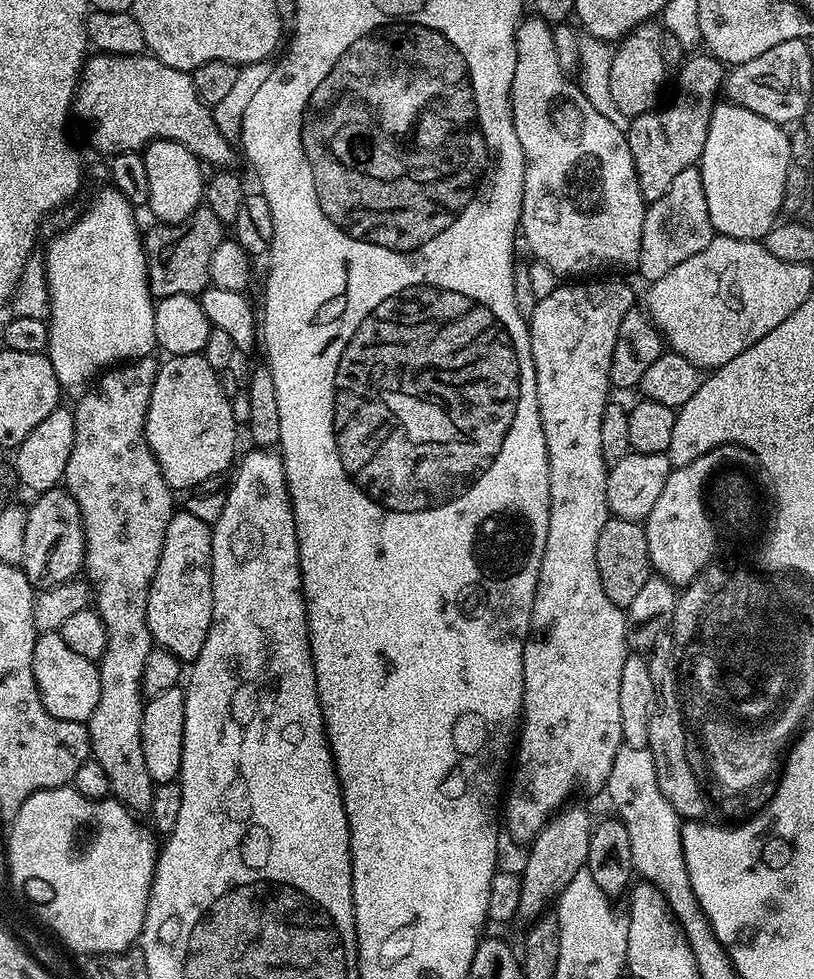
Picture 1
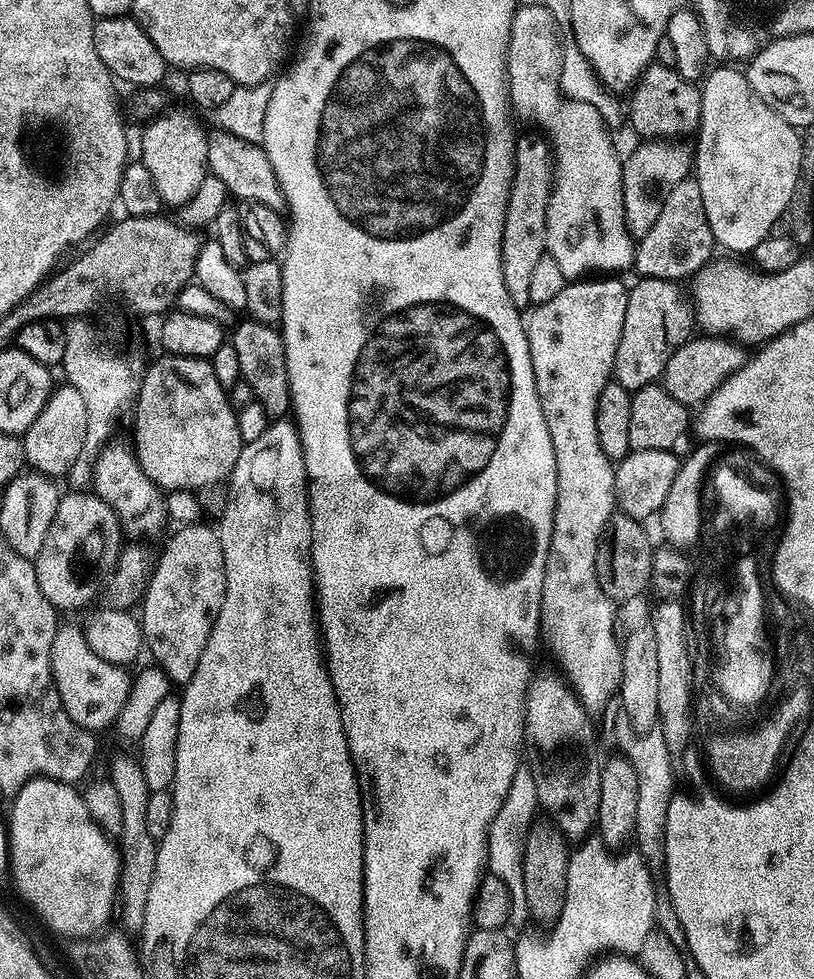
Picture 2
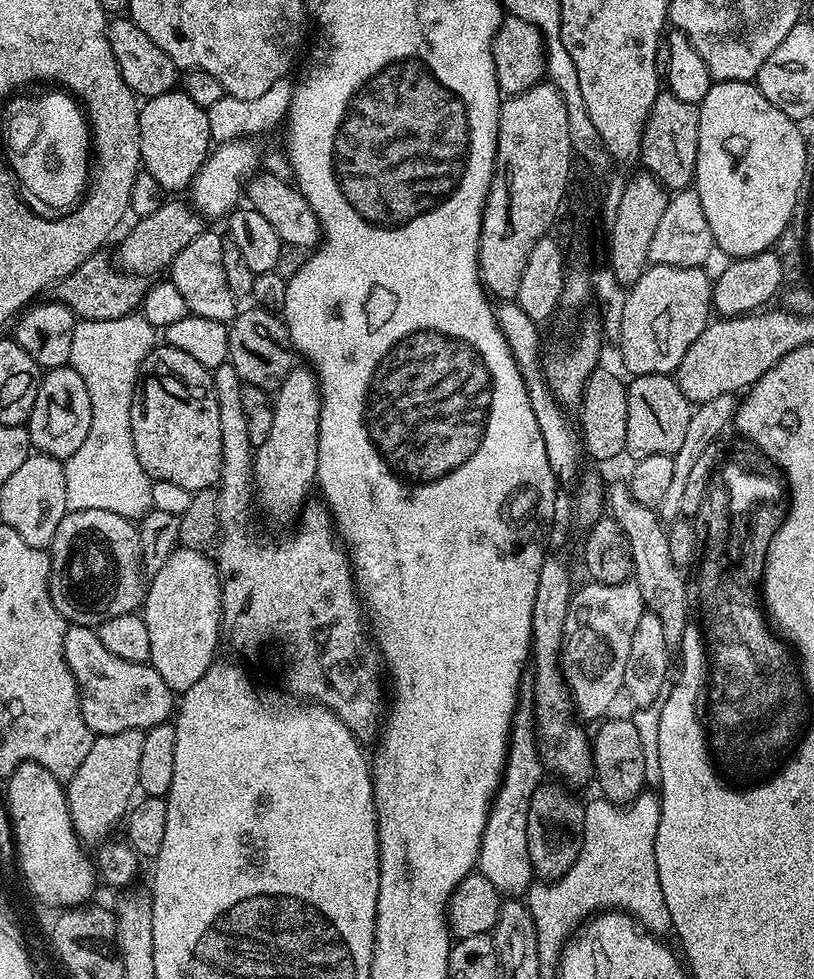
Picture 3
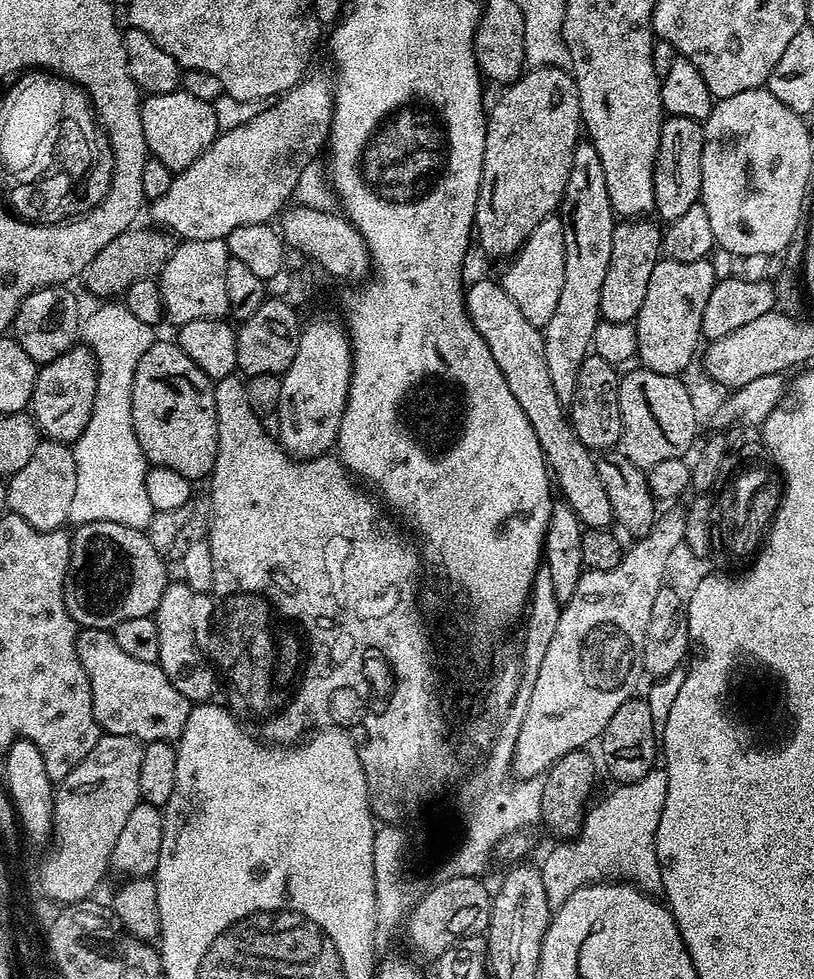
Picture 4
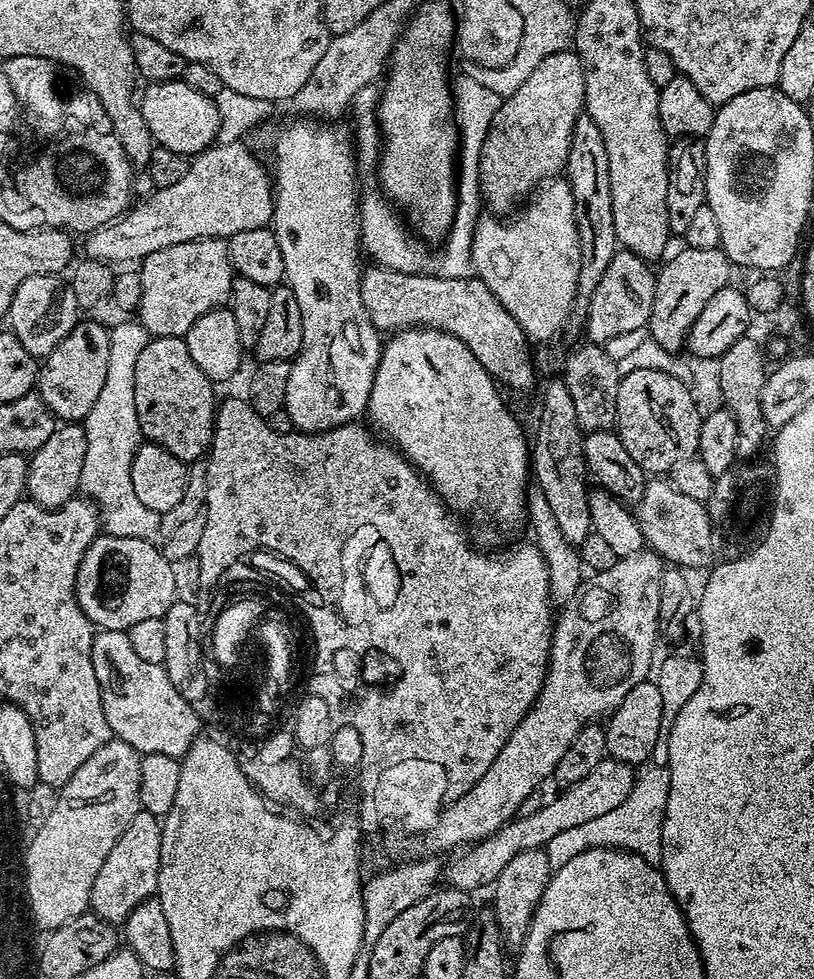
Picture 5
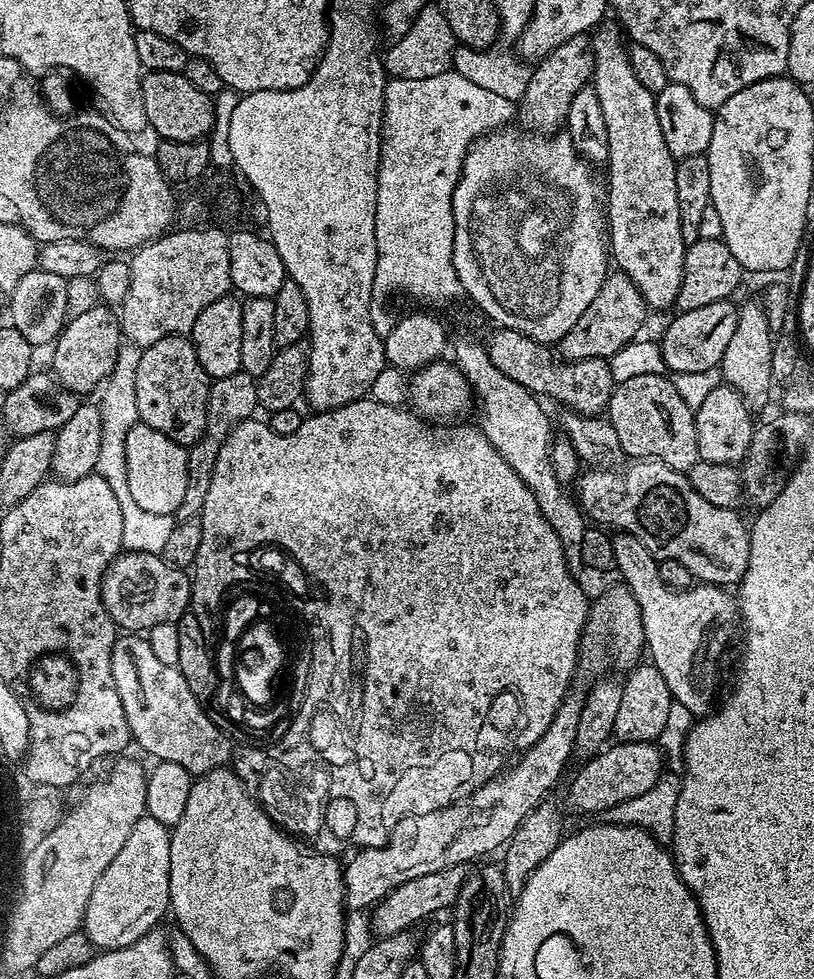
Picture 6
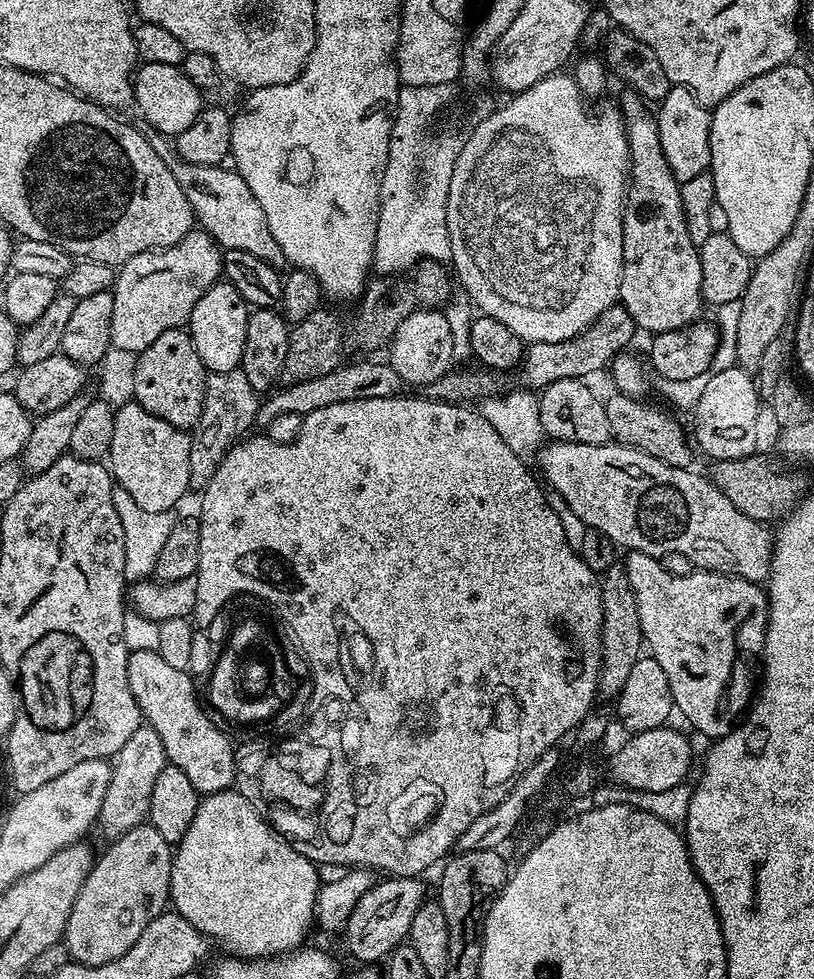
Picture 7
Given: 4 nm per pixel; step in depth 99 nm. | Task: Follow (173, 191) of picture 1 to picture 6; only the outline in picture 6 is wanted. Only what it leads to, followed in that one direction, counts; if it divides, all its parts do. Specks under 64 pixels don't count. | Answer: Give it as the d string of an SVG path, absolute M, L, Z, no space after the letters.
M148 72L142 79L142 102L146 106L148 128L156 131L160 140L203 141L215 122L213 97L186 82L183 72Z

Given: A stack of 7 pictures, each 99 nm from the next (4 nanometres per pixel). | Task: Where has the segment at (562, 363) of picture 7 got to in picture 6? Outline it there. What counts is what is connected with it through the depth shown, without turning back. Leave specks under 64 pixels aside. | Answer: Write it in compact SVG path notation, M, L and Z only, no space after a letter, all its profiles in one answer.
M613 271L604 280L594 302L590 302L585 313L578 318L578 322L558 341L559 355L565 360L572 361L598 357L608 360L624 345L637 339L646 320L646 314L648 314L647 304L641 292L634 286L634 282L630 281L624 272Z

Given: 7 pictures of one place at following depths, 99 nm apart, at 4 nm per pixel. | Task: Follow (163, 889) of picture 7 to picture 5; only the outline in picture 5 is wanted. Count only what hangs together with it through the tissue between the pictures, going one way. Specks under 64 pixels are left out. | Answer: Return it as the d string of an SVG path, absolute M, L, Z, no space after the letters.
M141 811L134 814L130 826L122 830L122 838L114 842L114 850L102 862L98 878L94 878L94 890L90 890L90 908L107 924L123 925L128 915L144 900L156 896L158 870L162 862L162 820L161 817Z

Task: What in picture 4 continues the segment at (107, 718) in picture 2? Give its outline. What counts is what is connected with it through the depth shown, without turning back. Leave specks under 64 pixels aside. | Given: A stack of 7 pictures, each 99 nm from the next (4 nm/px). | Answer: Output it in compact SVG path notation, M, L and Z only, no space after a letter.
M80 628L76 634L78 662L90 678L94 718L110 736L133 736L141 742L179 741L193 705L166 678L159 663L138 662L114 642L107 628Z

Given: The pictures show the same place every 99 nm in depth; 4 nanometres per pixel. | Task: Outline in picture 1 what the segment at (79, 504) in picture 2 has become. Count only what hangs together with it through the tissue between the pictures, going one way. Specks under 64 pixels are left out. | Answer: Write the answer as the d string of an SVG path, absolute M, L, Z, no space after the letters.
M57 486L39 493L26 511L26 554L22 565L28 580L41 589L52 588L55 584L67 584L77 575L72 564L48 564L52 555L79 557L84 551L84 523L80 517L80 507L75 498L63 487Z

